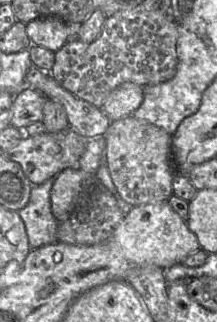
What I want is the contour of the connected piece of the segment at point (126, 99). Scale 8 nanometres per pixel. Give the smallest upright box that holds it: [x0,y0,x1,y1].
[100,82,144,122]

